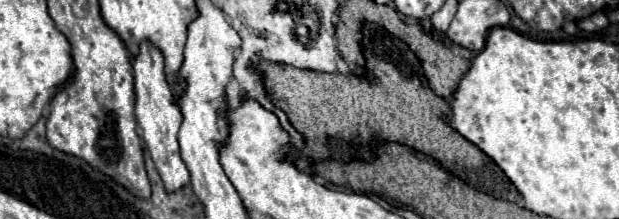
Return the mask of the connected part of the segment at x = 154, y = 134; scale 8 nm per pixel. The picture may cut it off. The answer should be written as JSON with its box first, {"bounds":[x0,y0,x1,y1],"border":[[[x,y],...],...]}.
{"bounds":[132,43,190,193],"border":[[[142,43],[140,53],[132,65],[134,65],[134,91],[136,91],[136,121],[142,129],[142,139],[146,143],[146,149],[150,151],[150,157],[162,177],[164,189],[168,193],[174,193],[190,183],[190,173],[180,157],[178,129],[182,123],[182,113],[174,101],[174,95],[164,75],[164,57],[150,43]]]}

